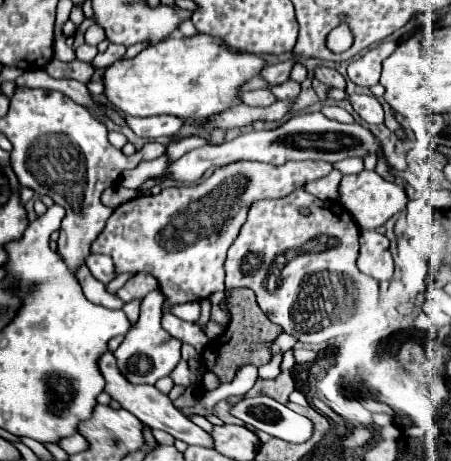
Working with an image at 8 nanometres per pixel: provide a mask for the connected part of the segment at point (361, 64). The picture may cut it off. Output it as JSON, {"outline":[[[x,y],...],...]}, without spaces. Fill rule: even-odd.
{"outline":[[[387,39],[387,41],[379,43],[377,47],[373,47],[371,51],[367,51],[363,57],[355,59],[347,69],[349,79],[361,87],[377,85],[379,75],[381,75],[381,63],[395,51],[395,47],[397,47],[397,41]]]}

